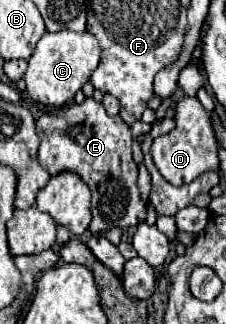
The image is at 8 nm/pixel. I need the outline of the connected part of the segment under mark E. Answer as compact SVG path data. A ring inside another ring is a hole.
M88 97L82 105L72 103L72 105L64 105L58 109L52 109L50 113L42 115L36 121L36 133L40 137L40 149L38 149L38 161L44 169L48 169L50 175L56 173L76 173L80 175L80 179L88 185L90 193L92 193L92 223L90 223L90 233L98 235L104 233L108 229L120 227L120 229L128 229L138 225L140 221L146 219L146 205L140 199L138 193L138 185L136 185L136 177L138 177L138 167L132 159L132 133L130 127L116 115L110 117L104 109L102 103L94 101L92 97Z

